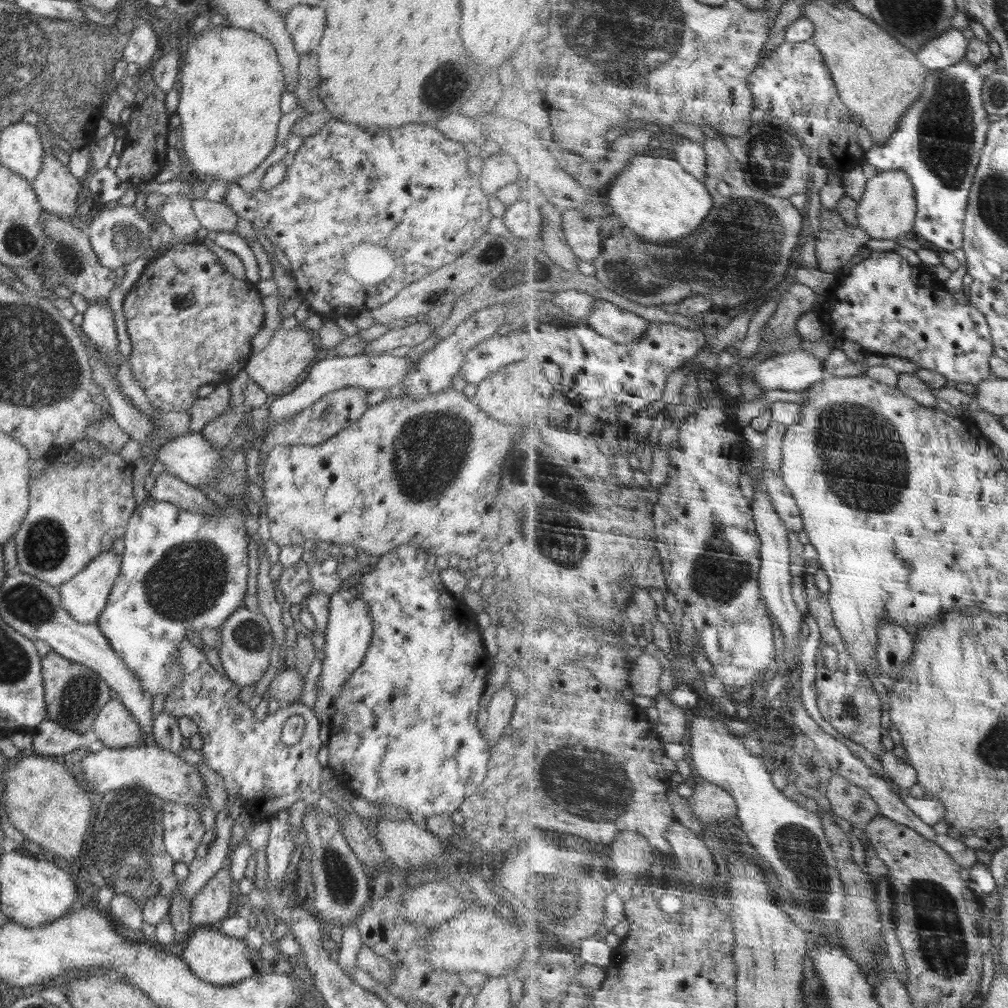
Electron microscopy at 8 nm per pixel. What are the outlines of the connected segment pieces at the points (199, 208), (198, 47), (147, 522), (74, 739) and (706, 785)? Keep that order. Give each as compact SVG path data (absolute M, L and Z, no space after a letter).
M194 199L192 209L201 226L209 231L234 232L240 218L227 205Z
M227 23L218 25L212 29L206 28L198 33L192 33L188 41L188 50L180 70L180 75L182 76L182 78L180 78L180 82L182 83L182 93L180 93L180 104L176 112L176 117L179 121L178 125L182 127L182 144L184 147L181 154L187 161L187 166L195 178L199 179L205 175L212 175L226 183L238 182L240 177L254 172L258 166L260 166L261 162L272 154L273 149L276 146L278 121L280 121L280 118L283 116L280 109L280 101L286 90L284 74L282 72L281 64L277 59L277 55L276 49L267 38L264 38L257 32L252 32L245 28L231 27Z
M150 496L141 502L129 518L123 536L126 549L121 555L120 573L112 586L112 591L108 596L108 604L103 608L96 626L100 628L102 636L110 643L116 654L120 655L128 670L140 681L140 686L142 686L146 696L154 699L160 694L164 698L168 698L176 688L180 688L184 673L183 668L177 664L177 646L182 641L187 640L186 632L188 630L202 632L204 628L210 628L210 630L222 632L222 626L228 620L228 616L232 616L232 612L236 612L237 608L246 607L244 596L248 596L247 580L250 572L248 568L248 535L246 535L248 533L244 527L242 513L232 509L232 507L217 506L215 514L202 514L201 512L189 512L189 510L184 510L172 503L153 500Z
M48 718L44 719L35 730L32 748L40 756L60 759L85 743L85 735L75 730L68 730Z
M705 781L694 789L694 794L689 798L691 808L700 824L714 824L714 822L725 821L728 818L738 816L739 806L737 798L718 783Z

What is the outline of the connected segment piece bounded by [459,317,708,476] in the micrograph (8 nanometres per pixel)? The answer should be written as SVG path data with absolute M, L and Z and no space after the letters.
M542 317L537 322L524 322L516 326L509 327L503 332L496 332L492 336L487 336L482 342L475 344L473 348L466 354L459 368L459 375L470 384L479 385L490 372L496 372L508 364L513 364L522 360L539 360L543 364L543 368L551 381L570 396L572 404L582 406L586 413L598 417L598 422L602 424L616 423L620 428L620 442L631 442L638 444L639 453L633 453L633 446L630 450L622 449L619 446L619 452L622 452L628 458L632 454L636 454L640 458L640 470L649 475L650 466L646 462L651 460L650 444L640 442L640 432L636 432L634 428L626 428L628 424L636 424L636 418L650 418L655 422L657 432L661 432L663 425L663 417L658 402L664 396L666 384L668 384L668 376L674 370L684 367L684 363L701 352L703 346L706 346L708 336L702 330L685 328L679 324L672 322L654 322L651 321L651 327L646 336L639 342L631 342L630 344L620 344L612 337L600 334L592 325L586 321L564 320L555 317Z

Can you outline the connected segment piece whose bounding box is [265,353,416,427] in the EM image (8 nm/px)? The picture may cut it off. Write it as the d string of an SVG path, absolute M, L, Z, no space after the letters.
M370 354L355 356L344 356L334 358L320 357L308 369L304 376L304 380L288 394L281 395L275 399L269 408L269 416L265 420L269 423L269 427L282 420L291 418L297 412L303 411L305 408L312 406L317 400L320 400L329 392L334 392L340 388L347 386L361 386L366 389L388 389L392 386L398 386L401 380L415 367L416 360L410 358L398 358L392 354Z

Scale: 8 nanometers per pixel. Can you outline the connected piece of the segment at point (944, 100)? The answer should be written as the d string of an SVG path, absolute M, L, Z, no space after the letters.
M966 57L952 68L932 71L928 76L924 98L916 103L908 116L904 116L892 140L881 148L875 147L867 153L866 162L875 166L880 172L906 171L911 176L919 201L915 232L936 245L942 253L958 251L965 243L965 226L971 203L972 187L975 186L976 173L979 171L993 123L984 104L984 87L992 74L998 73L998 70L1000 70L1000 63L994 57L981 65L975 65Z

